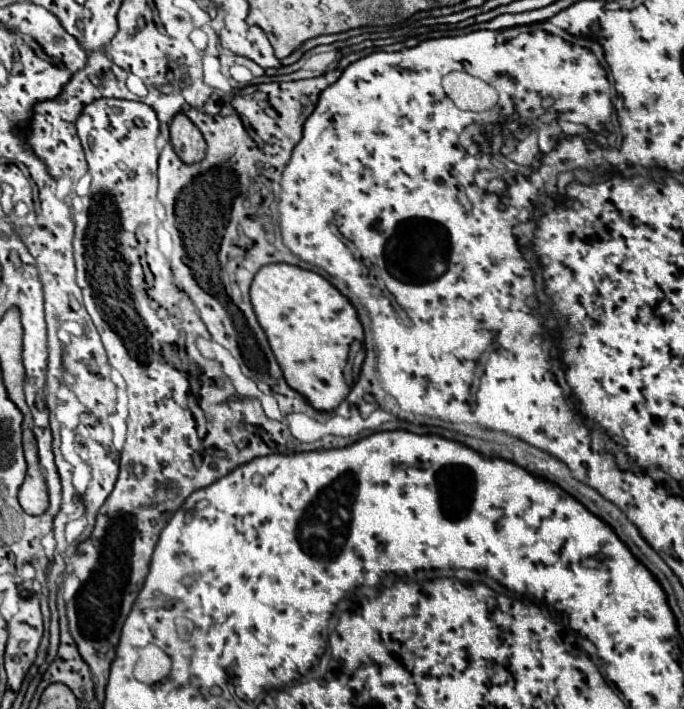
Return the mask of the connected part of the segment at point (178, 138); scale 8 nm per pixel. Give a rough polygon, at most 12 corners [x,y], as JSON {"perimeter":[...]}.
{"perimeter":[[182,113],[170,123],[170,143],[184,163],[206,155],[200,129]]}

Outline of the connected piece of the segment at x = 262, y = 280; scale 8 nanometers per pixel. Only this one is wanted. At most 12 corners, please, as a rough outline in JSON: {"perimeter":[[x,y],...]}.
{"perimeter":[[264,265],[250,301],[286,383],[316,411],[350,393],[364,331],[324,277]]}

